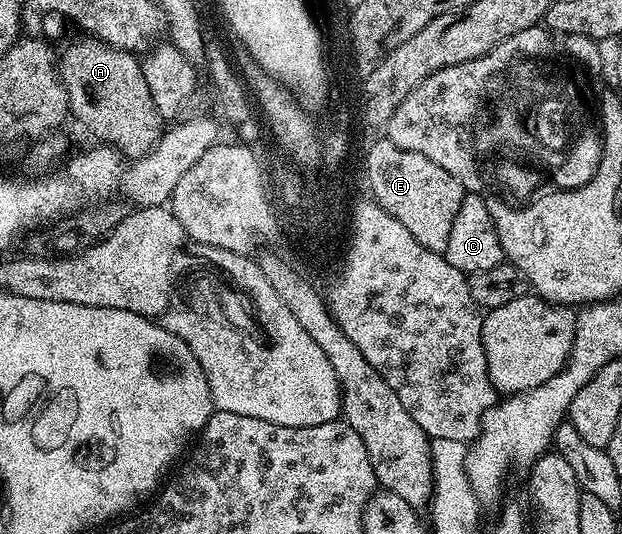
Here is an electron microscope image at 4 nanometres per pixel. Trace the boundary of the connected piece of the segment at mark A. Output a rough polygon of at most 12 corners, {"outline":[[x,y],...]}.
{"outline":[[94,37],[61,51],[72,116],[134,161],[164,117],[143,64]]}

